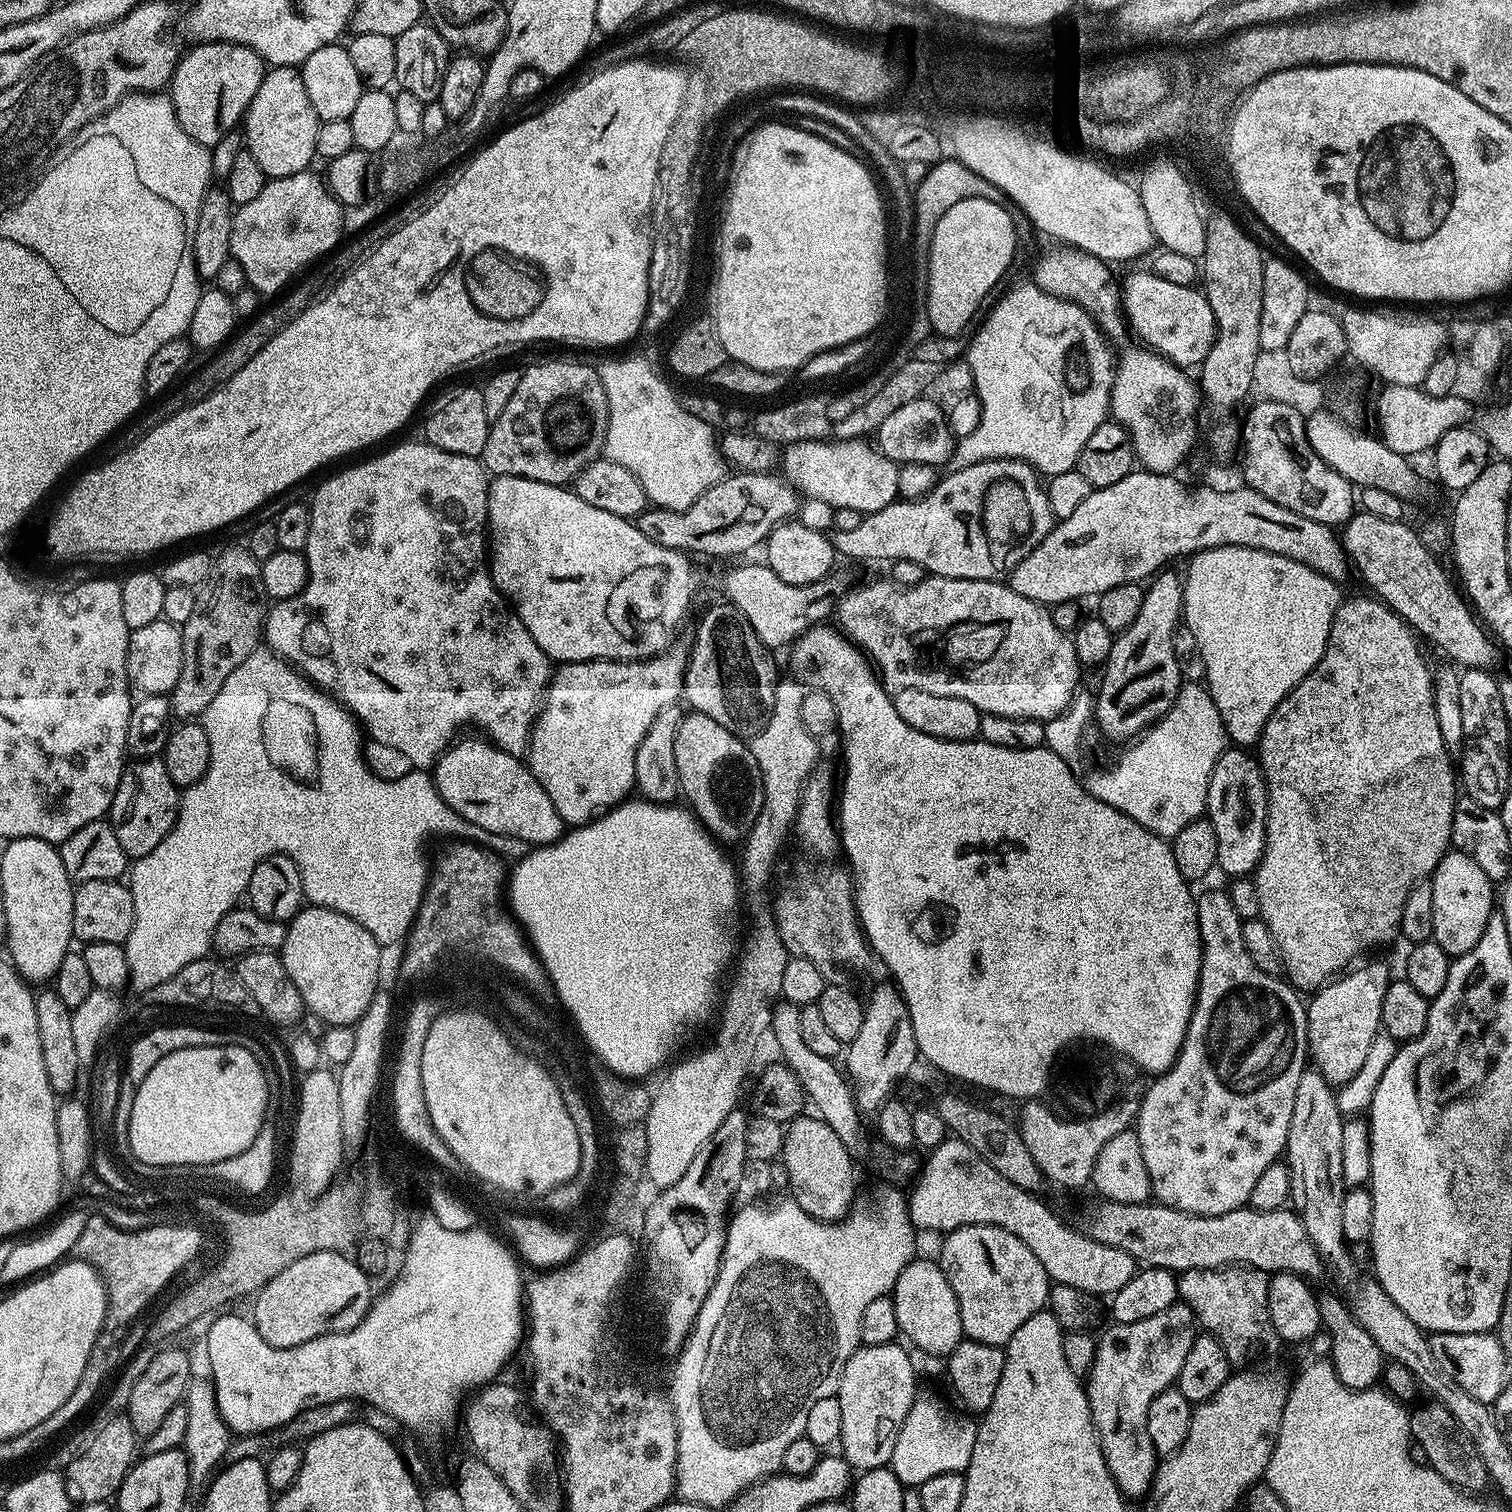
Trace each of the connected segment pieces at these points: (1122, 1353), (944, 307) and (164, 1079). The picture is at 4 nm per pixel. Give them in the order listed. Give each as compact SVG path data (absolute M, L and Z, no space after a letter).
M1183 1302L1172 1304L1166 1310L1162 1310L1162 1314L1154 1314L1154 1318L1142 1318L1142 1322L1129 1324L1113 1323L1111 1327L1105 1327L1104 1337L1101 1335L1096 1341L1096 1357L1092 1359L1092 1368L1086 1377L1088 1405L1092 1411L1092 1421L1100 1439L1102 1454L1106 1458L1106 1466L1114 1482L1125 1497L1143 1498L1148 1495L1148 1487L1152 1484L1152 1476L1158 1463L1148 1429L1150 1402L1154 1402L1154 1398L1158 1398L1162 1390L1175 1385L1186 1362L1186 1354L1190 1354L1192 1341L1198 1335L1198 1328L1194 1323L1191 1308Z
M966 198L942 214L930 242L926 301L935 335L963 337L967 333L976 311L985 307L984 299L1007 274L1016 256L1016 244L1013 213L995 202L986 202L986 198Z
M240 1044L202 1046L201 1048L187 1048L186 1050L174 1050L174 1054L166 1054L146 1078L136 1088L137 1094L134 1096L134 1106L130 1113L129 1142L128 1151L132 1156L136 1155L142 1163L148 1164L152 1168L170 1167L177 1164L205 1165L218 1163L222 1159L233 1158L241 1154L252 1143L262 1126L263 1116L270 1112L270 1105L267 1102L266 1076L263 1074L262 1066L259 1065L254 1055L248 1049L244 1049Z

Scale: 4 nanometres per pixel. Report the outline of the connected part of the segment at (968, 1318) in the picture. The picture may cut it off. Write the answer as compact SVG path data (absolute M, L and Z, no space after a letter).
M993 1224L955 1228L943 1240L938 1263L958 1298L967 1339L1007 1345L1026 1318L1045 1311L1050 1281L1046 1270L1042 1270L1042 1262L1030 1254L1026 1242Z

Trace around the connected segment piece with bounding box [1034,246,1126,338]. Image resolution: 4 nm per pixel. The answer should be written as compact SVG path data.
M1056 246L1053 252L1048 252L1036 264L1034 282L1042 290L1064 300L1073 300L1081 304L1092 315L1092 319L1100 327L1105 337L1120 336L1126 332L1126 321L1122 311L1120 299L1121 285L1112 277L1112 272L1105 261L1077 248L1069 246Z

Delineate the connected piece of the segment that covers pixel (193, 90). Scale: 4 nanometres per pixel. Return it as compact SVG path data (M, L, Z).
M200 42L192 46L177 62L170 85L172 105L182 130L194 142L205 146L217 144L247 116L265 71L264 59L241 44Z

